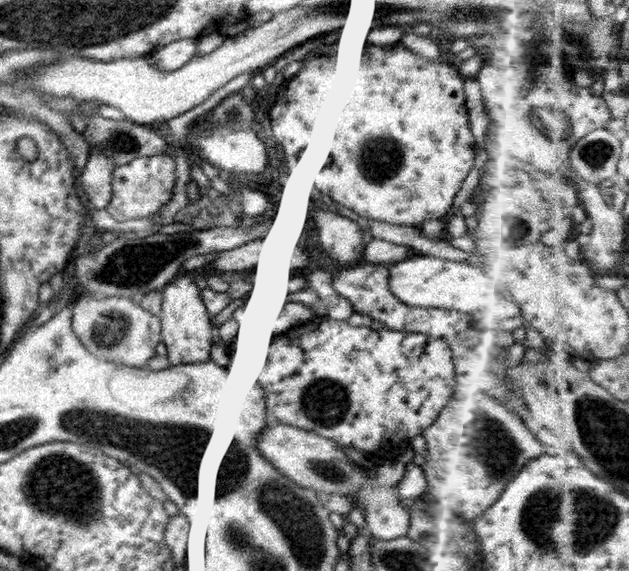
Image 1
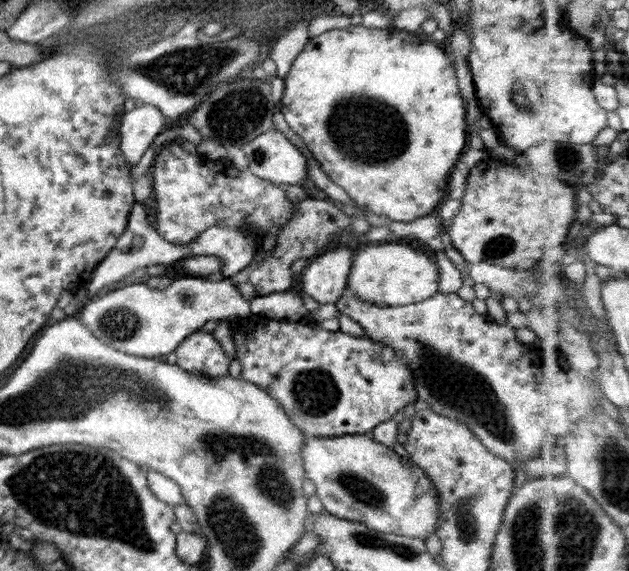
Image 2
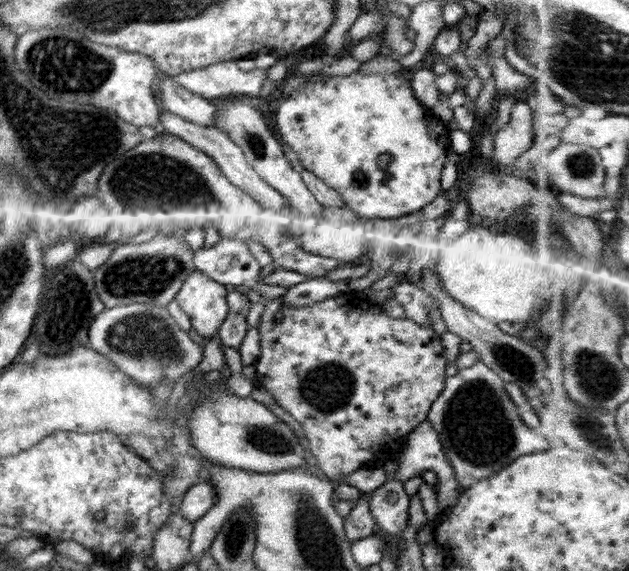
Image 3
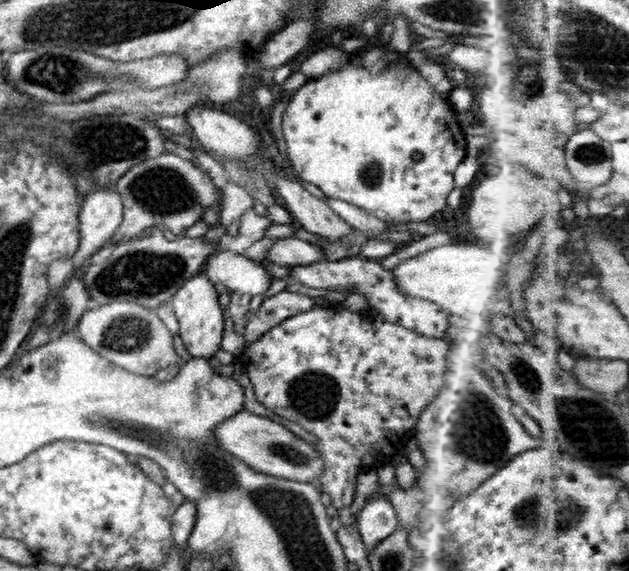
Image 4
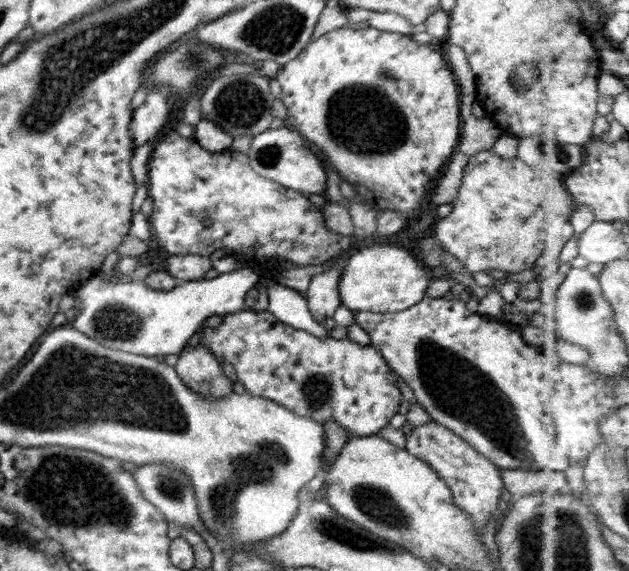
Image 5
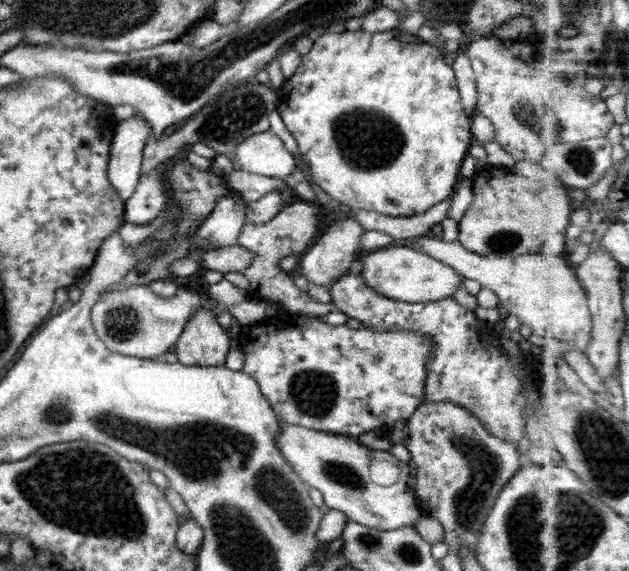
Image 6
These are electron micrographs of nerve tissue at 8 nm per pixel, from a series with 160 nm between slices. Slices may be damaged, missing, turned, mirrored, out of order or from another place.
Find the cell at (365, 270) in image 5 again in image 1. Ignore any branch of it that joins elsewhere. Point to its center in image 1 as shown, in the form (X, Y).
(420, 281)

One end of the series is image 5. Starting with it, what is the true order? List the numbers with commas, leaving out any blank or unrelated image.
5, 2, 6, 1, 4, 3

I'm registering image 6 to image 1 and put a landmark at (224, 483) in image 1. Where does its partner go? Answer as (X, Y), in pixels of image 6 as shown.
(218, 475)

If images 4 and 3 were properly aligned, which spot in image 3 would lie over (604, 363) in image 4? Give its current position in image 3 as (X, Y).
(610, 369)

